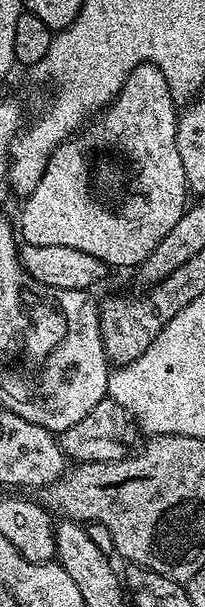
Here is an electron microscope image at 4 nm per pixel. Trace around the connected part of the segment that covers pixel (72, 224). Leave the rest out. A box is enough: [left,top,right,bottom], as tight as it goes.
[17,65,189,269]

